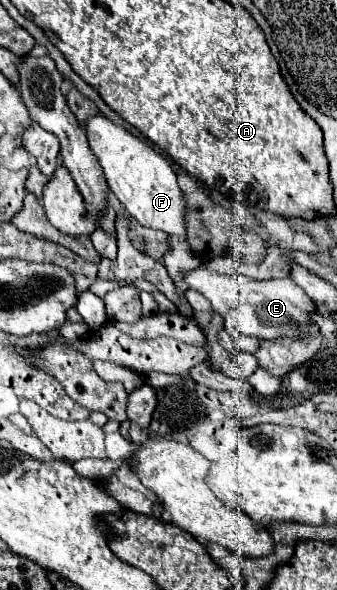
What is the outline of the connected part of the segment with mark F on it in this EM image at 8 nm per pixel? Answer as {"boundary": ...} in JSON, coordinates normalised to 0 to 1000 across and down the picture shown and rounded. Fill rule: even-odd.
{"boundary":[[[303,193],[255,207],[255,231],[273,258],[309,285],[326,322],[362,342],[374,359],[427,386],[481,390],[499,397],[499,427],[487,431],[487,451],[499,454],[499,464],[522,475],[540,464],[540,458],[588,454],[599,447],[599,437],[570,427],[570,417],[558,417],[552,339],[504,278],[421,237],[374,224],[362,214],[332,210]]]}

